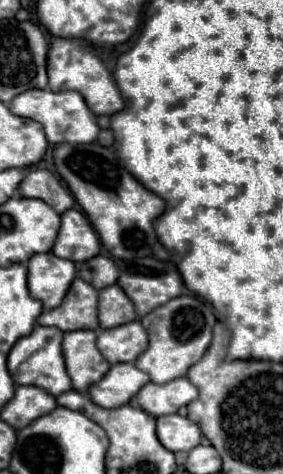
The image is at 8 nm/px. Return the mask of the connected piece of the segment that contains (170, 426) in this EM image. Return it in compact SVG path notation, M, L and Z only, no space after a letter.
M179 414L159 416L157 418L157 436L159 442L171 452L189 452L197 444L201 444L201 428L189 418Z

